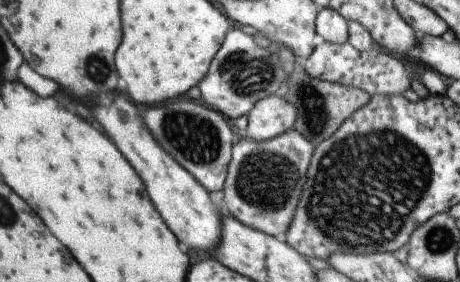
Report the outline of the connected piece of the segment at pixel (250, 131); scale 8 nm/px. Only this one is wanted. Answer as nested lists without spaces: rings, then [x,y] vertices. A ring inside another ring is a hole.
[[[275,93],[256,101],[246,118],[245,138],[263,141],[292,128],[296,107],[279,93]]]

